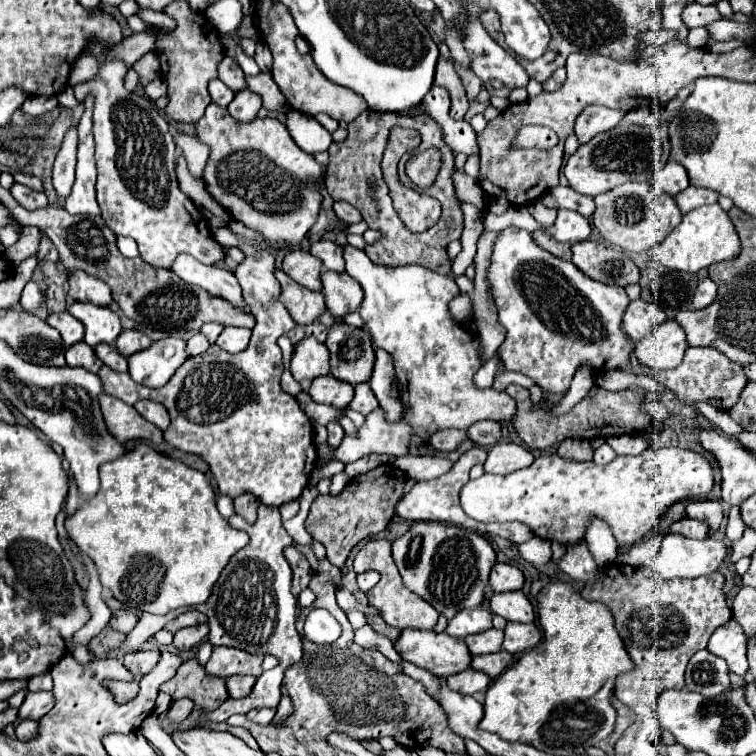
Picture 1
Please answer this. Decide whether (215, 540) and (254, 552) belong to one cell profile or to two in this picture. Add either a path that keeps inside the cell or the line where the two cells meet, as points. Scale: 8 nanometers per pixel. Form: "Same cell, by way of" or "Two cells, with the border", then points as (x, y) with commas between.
Two cells, with the border (217, 582), (226, 564), (229, 564), (231, 557), (241, 549), (244, 549), (250, 541), (249, 535), (245, 531), (234, 529), (227, 520)

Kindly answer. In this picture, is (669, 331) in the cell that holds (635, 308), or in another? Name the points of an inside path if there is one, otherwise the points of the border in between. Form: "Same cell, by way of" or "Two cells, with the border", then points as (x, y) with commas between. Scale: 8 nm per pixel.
Two cells, with the border (635, 345), (639, 343), (641, 339), (644, 339), (657, 325), (664, 323), (666, 320)

